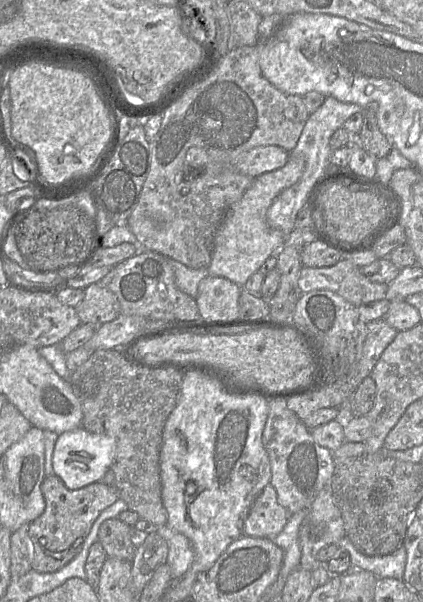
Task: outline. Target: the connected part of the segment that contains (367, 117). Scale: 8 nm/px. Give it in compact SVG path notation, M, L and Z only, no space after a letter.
M367 106L362 109L362 113L363 124L354 139L369 155L376 159L383 158L392 149L392 143L378 127L375 108Z

